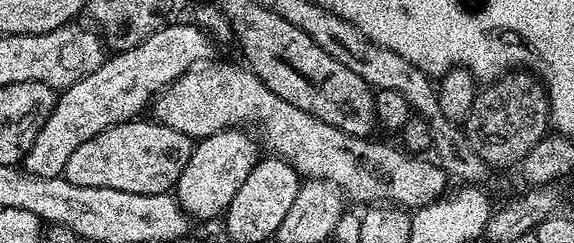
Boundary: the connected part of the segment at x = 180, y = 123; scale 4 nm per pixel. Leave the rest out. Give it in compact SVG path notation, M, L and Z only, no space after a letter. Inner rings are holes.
M207 60L192 66L180 78L173 80L173 84L156 94L153 103L154 121L193 140L208 138L222 130L256 126L262 145L266 149L268 146L271 149L268 151L274 157L285 159L298 172L300 179L320 178L332 182L350 201L352 198L355 202L367 202L363 204L387 203L414 212L448 193L449 175L426 157L406 153L395 144L386 146L383 142L371 142L375 140L370 137L354 138L351 134L333 128L333 124L325 124L325 120L317 120L317 116L309 116L309 112L301 112L301 108L293 108L293 104L281 100L281 96L269 92L269 88L265 88L263 81L246 65L234 66L231 62L215 61Z

